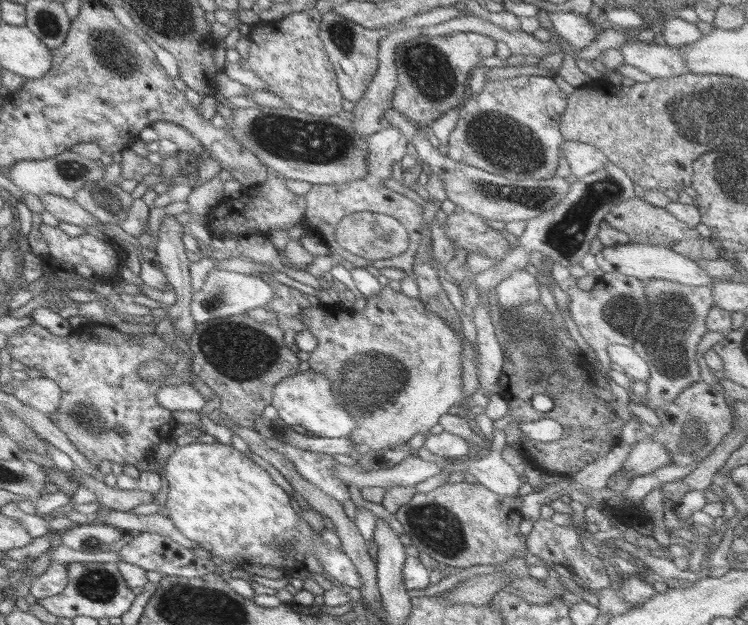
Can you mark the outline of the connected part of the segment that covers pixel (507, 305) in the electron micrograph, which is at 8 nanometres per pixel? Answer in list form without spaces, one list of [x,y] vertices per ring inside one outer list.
[[[524,269],[513,270],[508,277],[498,281],[495,286],[499,310],[513,311],[524,303],[539,300],[539,281]]]

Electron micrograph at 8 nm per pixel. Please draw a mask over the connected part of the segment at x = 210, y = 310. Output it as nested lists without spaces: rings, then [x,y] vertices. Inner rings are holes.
[[[213,268],[210,269],[202,287],[193,291],[189,309],[198,324],[211,318],[228,318],[237,314],[246,315],[249,310],[267,305],[273,294],[272,286],[258,275],[247,275]]]

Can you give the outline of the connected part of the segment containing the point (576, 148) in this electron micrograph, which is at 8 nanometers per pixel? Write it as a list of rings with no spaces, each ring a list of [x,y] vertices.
[[[564,140],[560,145],[560,157],[564,157],[570,166],[571,176],[580,178],[596,173],[608,165],[608,158],[594,146]]]

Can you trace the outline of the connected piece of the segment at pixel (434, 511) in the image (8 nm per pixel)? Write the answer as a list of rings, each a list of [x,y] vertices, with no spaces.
[[[468,481],[446,483],[426,493],[415,493],[395,512],[395,516],[404,527],[404,534],[411,538],[413,546],[430,558],[434,558],[440,566],[460,570],[472,566],[504,565],[512,557],[527,554],[525,536],[518,528],[523,519],[521,509],[518,509],[514,497],[500,496],[478,483]]]

